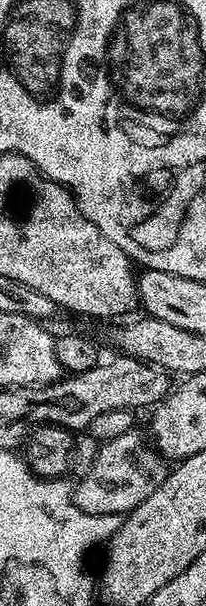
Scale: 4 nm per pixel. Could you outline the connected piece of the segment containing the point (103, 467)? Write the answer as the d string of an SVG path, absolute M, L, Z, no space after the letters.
M139 430L121 434L121 438L102 441L98 448L99 453L92 458L87 473L73 484L73 499L81 510L89 514L126 514L141 506L141 502L145 502L145 498L165 482L168 461L155 451L148 437L144 433L142 436Z

